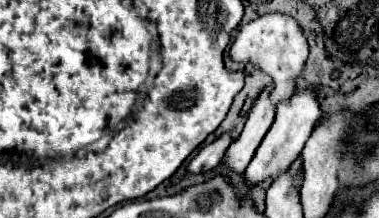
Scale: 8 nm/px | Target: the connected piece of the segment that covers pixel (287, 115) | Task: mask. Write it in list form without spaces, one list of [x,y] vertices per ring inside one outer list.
[[[312,91],[294,93],[288,103],[280,103],[280,107],[276,107],[276,117],[274,117],[270,131],[264,135],[260,147],[256,149],[254,159],[246,167],[244,185],[254,187],[256,183],[278,179],[278,175],[282,175],[290,167],[290,163],[294,163],[294,159],[300,155],[318,117],[320,117],[320,105]]]

